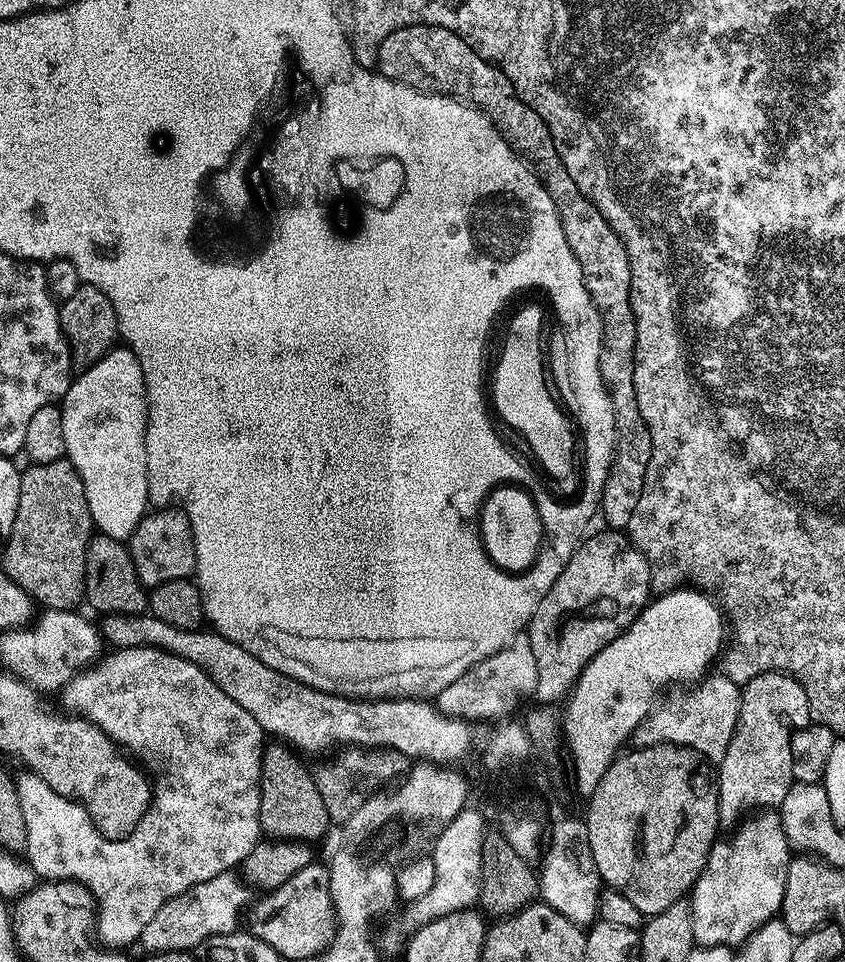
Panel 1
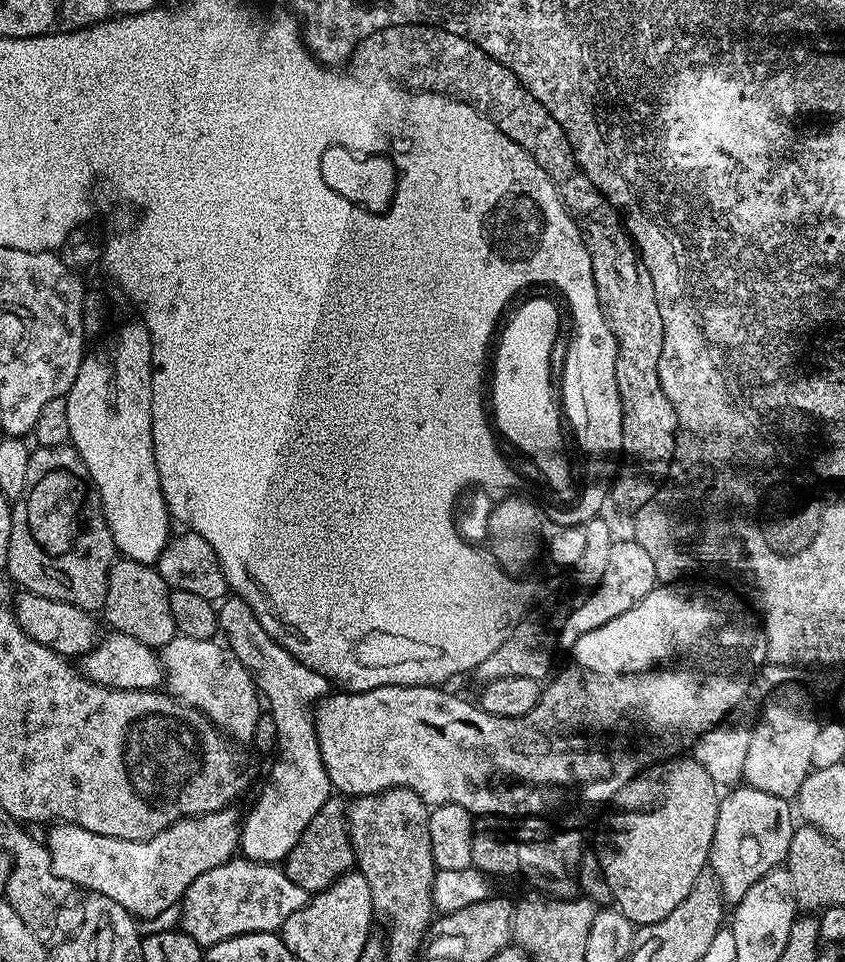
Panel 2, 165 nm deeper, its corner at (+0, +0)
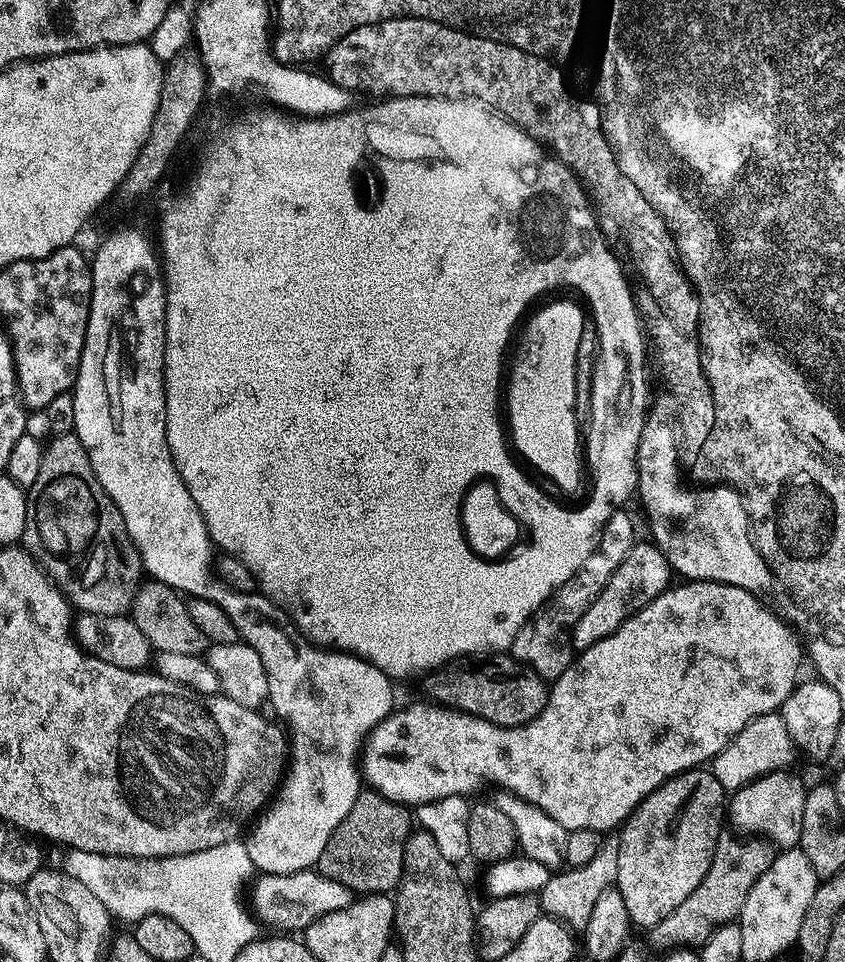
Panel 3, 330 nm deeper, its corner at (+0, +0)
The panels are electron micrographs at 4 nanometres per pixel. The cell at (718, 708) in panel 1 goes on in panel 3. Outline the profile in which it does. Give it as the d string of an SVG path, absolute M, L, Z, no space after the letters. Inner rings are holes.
M779 711L754 718L736 735L728 745L710 761L710 770L714 778L722 785L725 793L736 792L742 786L754 782L771 772L783 772L793 767L798 757L798 749L794 738L790 738L790 730L786 730L786 722Z

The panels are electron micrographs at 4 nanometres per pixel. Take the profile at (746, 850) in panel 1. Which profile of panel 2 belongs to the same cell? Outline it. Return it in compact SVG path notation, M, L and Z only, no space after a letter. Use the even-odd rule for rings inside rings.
M745 784L727 792L719 802L708 862L711 875L719 882L724 902L735 906L759 878L787 861L796 822L791 801Z

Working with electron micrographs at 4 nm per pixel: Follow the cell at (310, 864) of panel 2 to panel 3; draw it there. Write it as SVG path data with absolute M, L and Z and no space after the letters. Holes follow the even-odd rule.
M375 790L361 791L354 806L350 806L350 814L330 834L318 870L326 878L342 882L354 894L391 893L404 876L404 855L413 831L414 820L405 805L396 804Z

